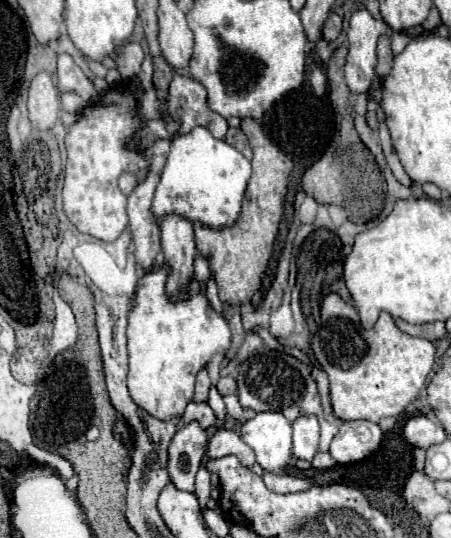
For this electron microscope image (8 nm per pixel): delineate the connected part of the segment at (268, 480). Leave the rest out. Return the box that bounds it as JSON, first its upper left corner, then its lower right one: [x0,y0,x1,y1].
[262,472,312,494]

